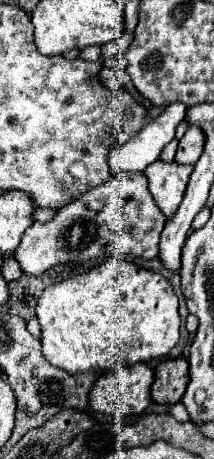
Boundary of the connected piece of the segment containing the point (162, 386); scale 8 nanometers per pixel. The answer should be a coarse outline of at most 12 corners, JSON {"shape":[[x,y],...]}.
{"shape":[[184,358],[160,362],[150,388],[158,404],[176,404],[188,386]]}

